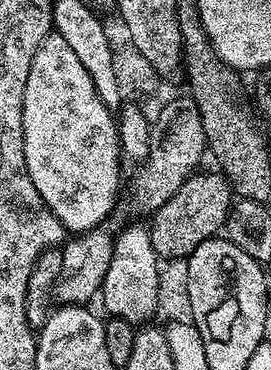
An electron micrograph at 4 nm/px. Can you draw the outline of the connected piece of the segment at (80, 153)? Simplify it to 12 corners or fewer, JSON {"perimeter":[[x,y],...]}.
{"perimeter":[[67,41],[39,45],[23,93],[23,153],[66,232],[117,203],[121,147],[151,153],[126,102],[120,139]]}

